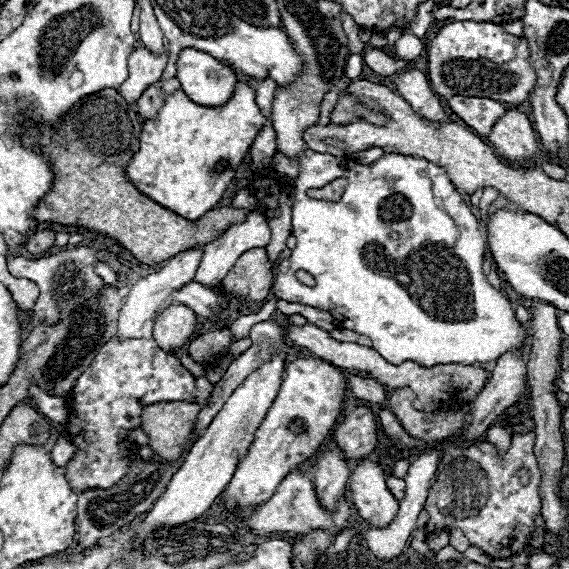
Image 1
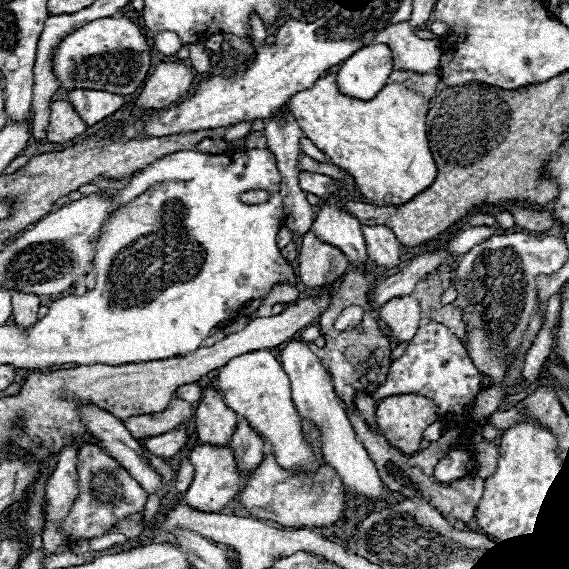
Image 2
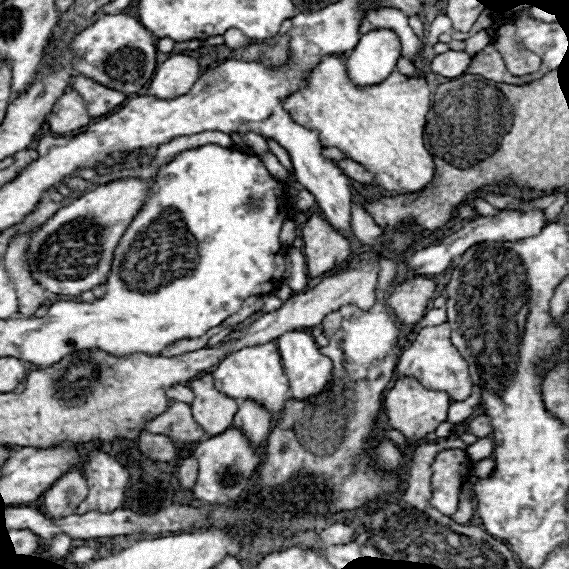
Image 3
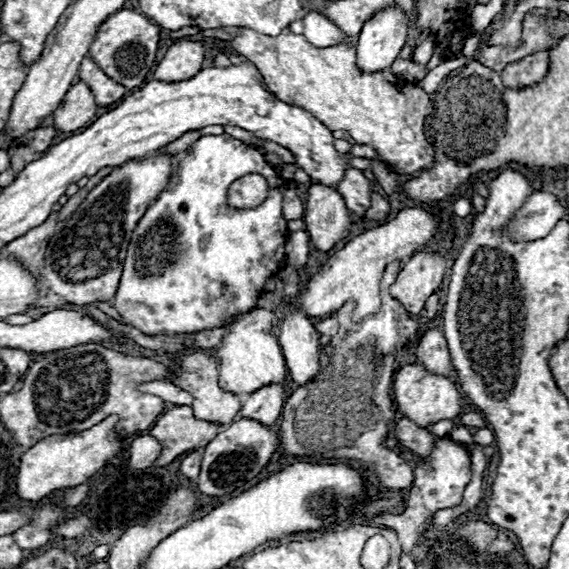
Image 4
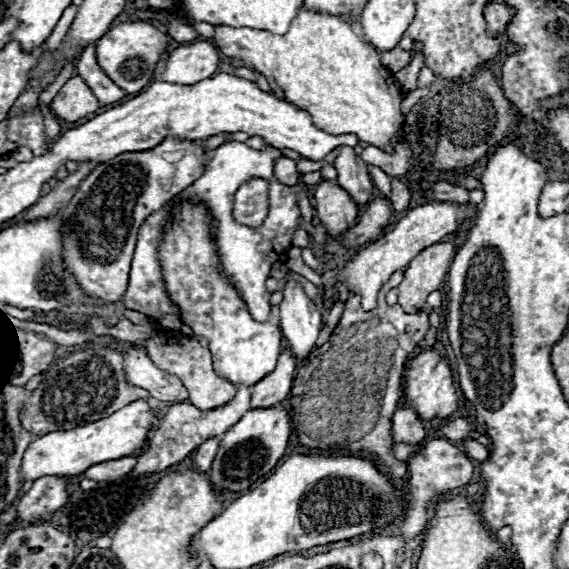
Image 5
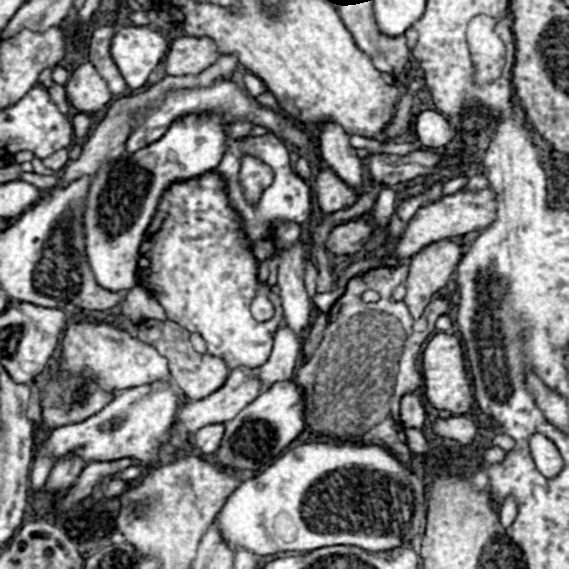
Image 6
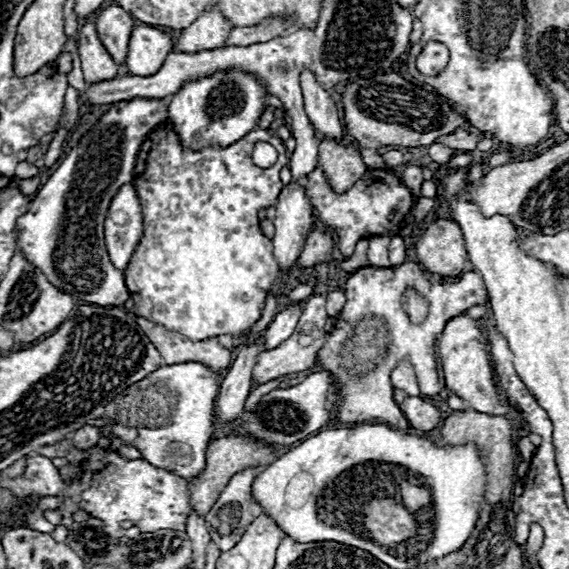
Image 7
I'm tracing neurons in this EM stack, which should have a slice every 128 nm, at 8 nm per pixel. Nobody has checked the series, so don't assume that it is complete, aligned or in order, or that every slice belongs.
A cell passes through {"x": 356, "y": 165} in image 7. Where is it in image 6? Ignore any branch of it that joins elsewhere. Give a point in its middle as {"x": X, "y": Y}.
{"x": 333, "y": 196}

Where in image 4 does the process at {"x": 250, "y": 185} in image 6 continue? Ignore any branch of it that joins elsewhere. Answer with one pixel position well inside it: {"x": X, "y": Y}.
{"x": 249, "y": 191}

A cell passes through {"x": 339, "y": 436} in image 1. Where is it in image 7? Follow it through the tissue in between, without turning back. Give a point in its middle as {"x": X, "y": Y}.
{"x": 176, "y": 349}

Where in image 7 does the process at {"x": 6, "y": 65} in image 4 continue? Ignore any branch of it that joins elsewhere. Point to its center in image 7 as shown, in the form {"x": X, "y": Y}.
{"x": 40, "y": 36}

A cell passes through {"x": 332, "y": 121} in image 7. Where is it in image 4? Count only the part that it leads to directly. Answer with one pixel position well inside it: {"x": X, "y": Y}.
{"x": 355, "y": 190}

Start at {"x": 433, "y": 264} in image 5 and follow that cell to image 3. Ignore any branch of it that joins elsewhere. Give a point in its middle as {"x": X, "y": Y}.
{"x": 409, "y": 301}

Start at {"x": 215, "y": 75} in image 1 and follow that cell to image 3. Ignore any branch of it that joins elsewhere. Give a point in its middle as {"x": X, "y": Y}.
{"x": 371, "y": 63}

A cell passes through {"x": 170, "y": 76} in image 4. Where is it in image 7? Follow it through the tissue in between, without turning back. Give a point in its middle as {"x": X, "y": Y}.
{"x": 209, "y": 33}

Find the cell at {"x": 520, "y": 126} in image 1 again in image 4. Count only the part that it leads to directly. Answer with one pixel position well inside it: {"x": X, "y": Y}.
{"x": 78, "y": 108}

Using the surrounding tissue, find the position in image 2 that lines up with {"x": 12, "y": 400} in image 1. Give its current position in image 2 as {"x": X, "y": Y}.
{"x": 546, "y": 396}

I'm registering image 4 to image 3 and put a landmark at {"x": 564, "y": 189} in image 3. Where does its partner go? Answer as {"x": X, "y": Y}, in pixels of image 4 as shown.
{"x": 565, "y": 194}

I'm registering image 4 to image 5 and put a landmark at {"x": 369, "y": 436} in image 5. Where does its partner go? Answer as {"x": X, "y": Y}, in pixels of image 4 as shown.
{"x": 374, "y": 433}

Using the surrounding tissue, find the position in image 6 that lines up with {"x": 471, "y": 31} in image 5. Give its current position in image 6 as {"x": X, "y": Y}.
{"x": 475, "y": 37}

